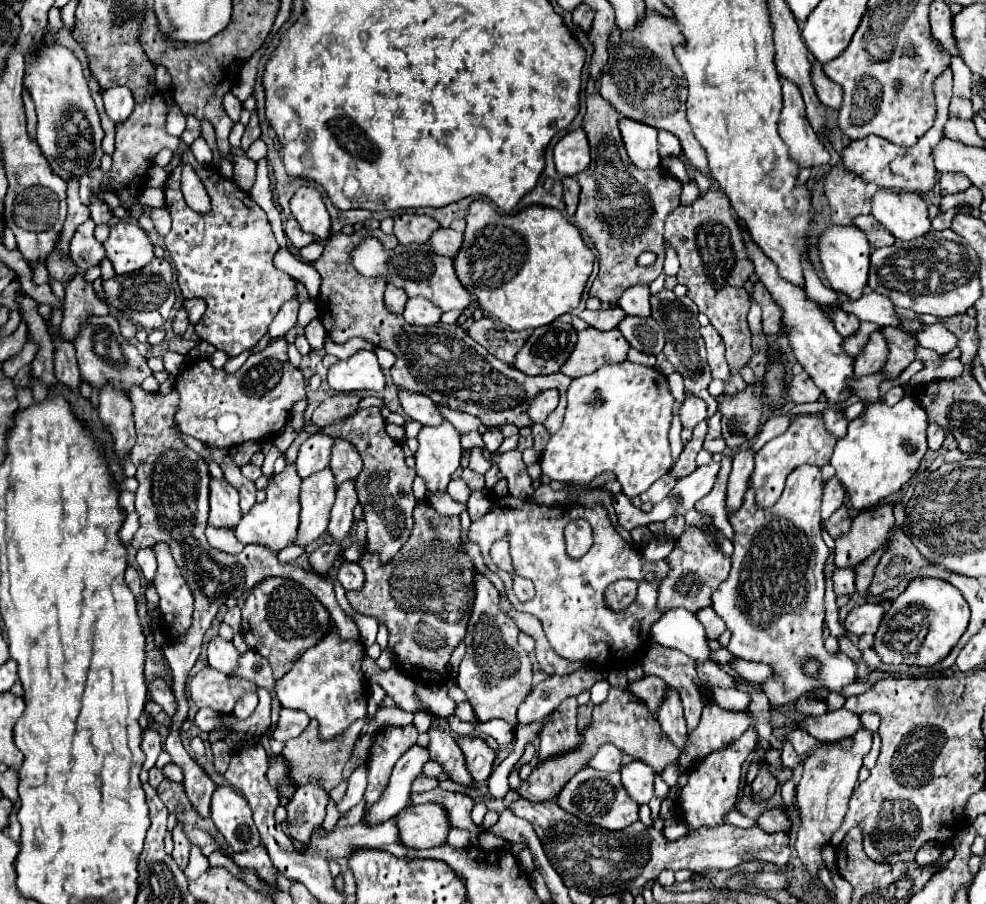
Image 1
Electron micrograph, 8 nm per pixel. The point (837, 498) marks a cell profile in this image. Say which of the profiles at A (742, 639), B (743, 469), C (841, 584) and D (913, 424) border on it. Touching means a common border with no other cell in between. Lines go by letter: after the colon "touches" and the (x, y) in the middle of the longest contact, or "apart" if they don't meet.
A: touches (820, 502)
B: apart
C: apart
D: touches (843, 487)

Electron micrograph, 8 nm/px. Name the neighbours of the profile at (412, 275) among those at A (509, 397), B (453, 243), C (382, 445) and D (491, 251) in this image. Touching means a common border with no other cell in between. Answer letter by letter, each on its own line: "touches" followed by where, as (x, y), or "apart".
A: touches (383, 247)
B: touches (436, 252)
C: apart
D: touches (458, 279)

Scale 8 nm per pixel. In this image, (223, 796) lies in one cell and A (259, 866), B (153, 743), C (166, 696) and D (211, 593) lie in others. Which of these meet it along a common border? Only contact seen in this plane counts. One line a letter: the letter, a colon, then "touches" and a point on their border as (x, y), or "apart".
A: touches (245, 850)
B: apart
C: apart
D: touches (210, 802)

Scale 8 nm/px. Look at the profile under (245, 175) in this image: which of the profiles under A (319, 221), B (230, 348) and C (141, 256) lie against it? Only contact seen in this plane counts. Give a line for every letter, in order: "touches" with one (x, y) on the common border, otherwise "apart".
A: apart
B: touches (239, 186)
C: apart

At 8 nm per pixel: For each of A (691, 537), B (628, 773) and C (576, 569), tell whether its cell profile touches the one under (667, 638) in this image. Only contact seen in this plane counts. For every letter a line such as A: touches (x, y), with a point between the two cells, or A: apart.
A: touches (678, 607)
B: apart
C: touches (652, 625)

